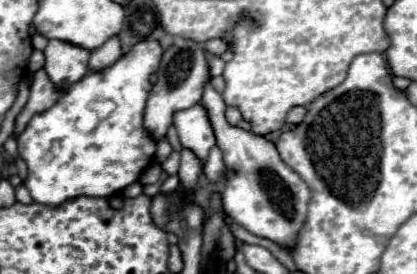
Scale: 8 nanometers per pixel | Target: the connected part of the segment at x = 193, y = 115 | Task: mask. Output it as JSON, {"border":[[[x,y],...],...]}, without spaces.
{"border":[[[198,103],[192,109],[184,109],[176,113],[174,125],[178,129],[178,137],[184,149],[190,149],[200,163],[206,163],[208,151],[216,145],[210,121],[204,113],[204,107]]]}

